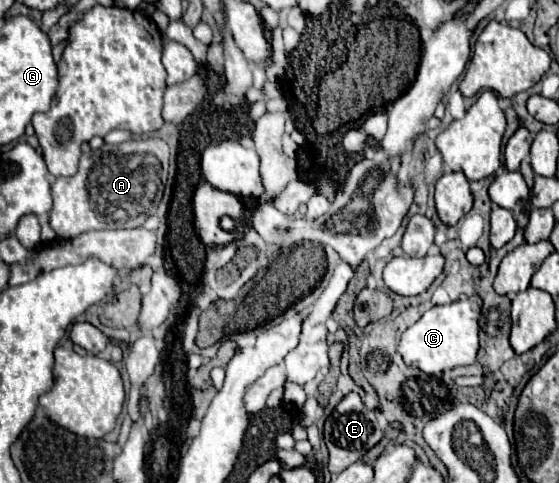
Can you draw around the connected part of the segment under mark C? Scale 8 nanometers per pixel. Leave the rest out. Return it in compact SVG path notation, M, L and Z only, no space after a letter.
M480 297L452 301L448 305L434 305L428 309L414 325L410 325L400 339L398 353L404 363L416 367L428 375L438 375L446 369L454 369L460 365L472 365L478 353L478 317L482 309Z

